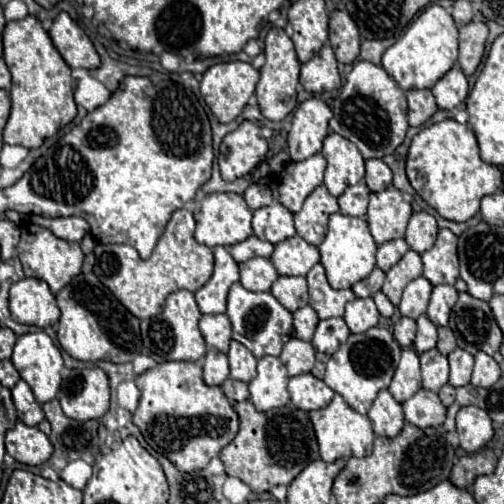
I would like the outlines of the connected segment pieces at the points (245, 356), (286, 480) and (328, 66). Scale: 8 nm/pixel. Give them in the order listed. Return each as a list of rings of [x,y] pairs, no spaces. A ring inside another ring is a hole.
[[[232,341],[230,351],[228,351],[228,361],[230,361],[230,377],[238,381],[252,381],[256,375],[256,357],[252,351],[248,351],[242,343]]]
[[[250,401],[234,403],[234,411],[240,417],[240,431],[236,439],[220,451],[220,459],[226,467],[226,473],[244,481],[254,493],[270,491],[276,485],[290,485],[294,477],[310,463],[310,439],[312,439],[312,461],[320,459],[318,443],[308,419],[306,411],[292,409],[290,423],[290,407],[280,407],[278,411],[260,413]]]
[[[326,43],[308,63],[302,65],[300,85],[310,93],[322,93],[340,87],[338,63],[330,43]]]

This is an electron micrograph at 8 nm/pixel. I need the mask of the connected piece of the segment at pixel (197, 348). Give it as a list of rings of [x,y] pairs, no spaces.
[[[176,291],[168,295],[164,311],[156,317],[142,321],[142,353],[152,357],[154,361],[202,361],[206,355],[206,343],[198,329],[200,311],[190,291]]]

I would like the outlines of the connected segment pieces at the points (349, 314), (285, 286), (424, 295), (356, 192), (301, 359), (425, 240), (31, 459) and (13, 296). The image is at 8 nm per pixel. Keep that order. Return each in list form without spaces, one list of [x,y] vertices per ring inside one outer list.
[[[370,297],[354,299],[346,305],[344,321],[352,333],[362,333],[362,331],[368,331],[370,327],[376,327],[378,319],[380,319],[380,313]]]
[[[278,277],[270,289],[270,293],[288,309],[296,311],[308,305],[308,287],[304,277]]]
[[[424,277],[414,279],[412,283],[406,285],[406,289],[402,293],[402,301],[398,305],[398,311],[404,317],[418,319],[426,311],[426,307],[428,307],[430,291],[432,291],[432,285],[430,285],[428,279],[424,279]]]
[[[364,183],[348,187],[338,197],[340,213],[342,215],[352,215],[352,217],[364,217],[366,215],[366,207],[368,207],[368,195],[370,195],[370,191],[368,191],[368,187]]]
[[[292,337],[284,345],[280,359],[286,365],[288,375],[294,377],[294,375],[302,375],[302,373],[310,373],[312,371],[314,361],[316,361],[314,355],[316,355],[316,349],[312,347],[312,343],[302,341],[298,337]]]
[[[420,211],[420,213],[414,213],[410,217],[404,239],[406,239],[406,243],[410,245],[412,251],[422,253],[422,251],[428,251],[434,245],[436,233],[438,233],[436,219],[432,215],[428,215],[426,211]]]
[[[18,421],[6,433],[6,451],[24,465],[42,465],[52,455],[52,443],[38,427],[28,427]]]
[[[22,279],[10,287],[10,313],[14,321],[34,327],[48,327],[60,319],[56,299],[40,279]]]

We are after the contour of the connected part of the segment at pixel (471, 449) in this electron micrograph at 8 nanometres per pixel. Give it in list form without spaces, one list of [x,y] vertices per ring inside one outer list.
[[[474,405],[462,407],[458,411],[456,431],[458,431],[458,437],[460,437],[460,447],[466,453],[476,453],[494,435],[492,421],[490,421],[488,413],[484,409],[480,409],[480,407],[474,407]]]

